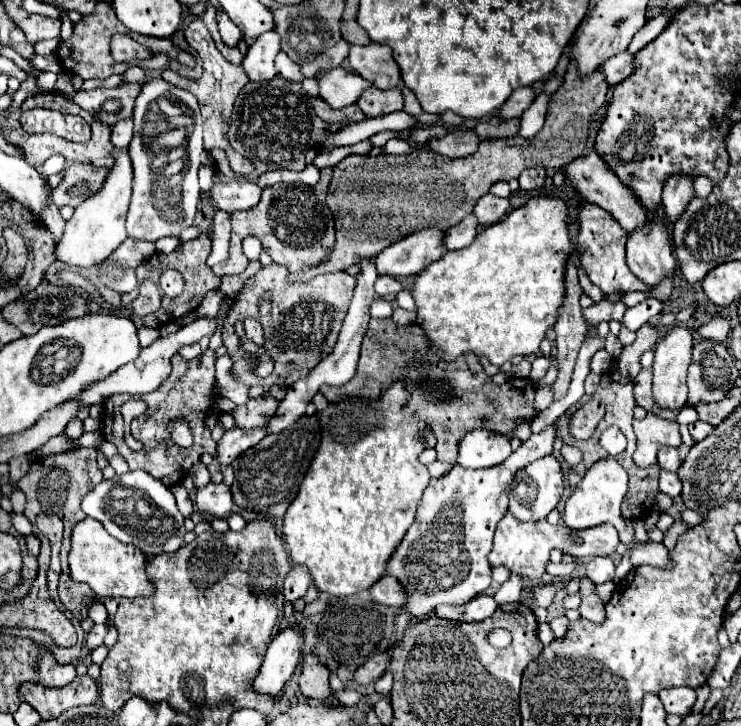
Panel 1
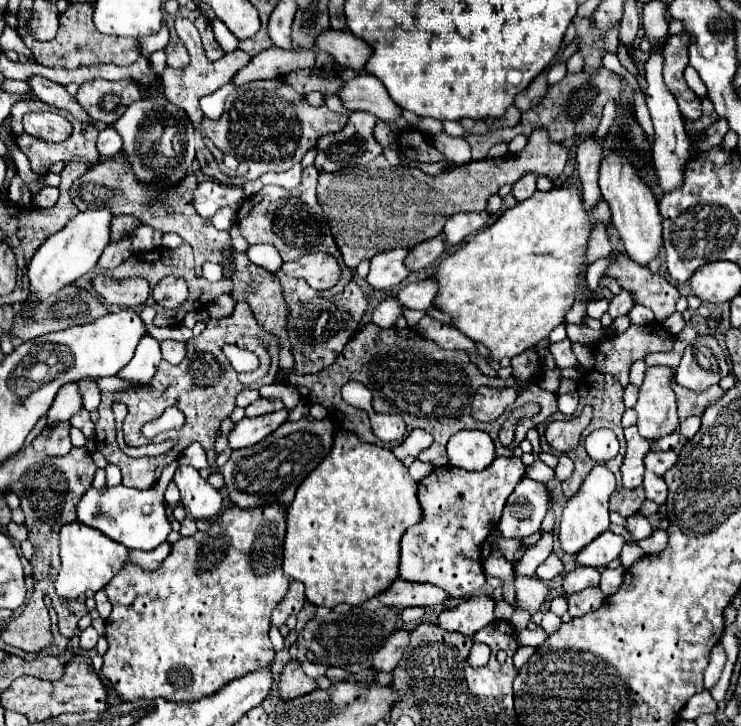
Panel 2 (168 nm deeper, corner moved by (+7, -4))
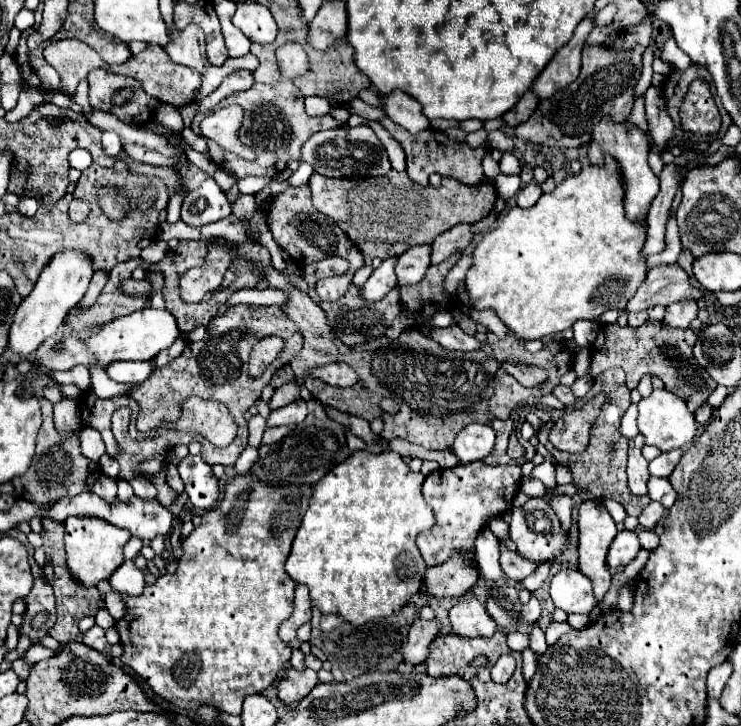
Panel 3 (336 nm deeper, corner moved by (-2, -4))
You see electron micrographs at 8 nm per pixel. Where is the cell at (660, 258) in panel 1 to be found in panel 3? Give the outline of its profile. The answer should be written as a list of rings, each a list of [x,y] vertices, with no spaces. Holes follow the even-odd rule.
[[[605,115],[597,123],[597,129],[593,129],[587,155],[589,155],[589,161],[593,165],[597,165],[597,163],[601,163],[603,153],[611,153],[621,165],[623,179],[625,179],[625,211],[627,211],[629,219],[633,219],[633,221],[645,219],[649,205],[651,205],[651,201],[659,189],[659,179],[653,175],[653,171],[649,169],[649,163],[647,163],[647,153],[649,153],[647,135],[639,127],[629,125],[627,121],[615,123],[609,115]]]

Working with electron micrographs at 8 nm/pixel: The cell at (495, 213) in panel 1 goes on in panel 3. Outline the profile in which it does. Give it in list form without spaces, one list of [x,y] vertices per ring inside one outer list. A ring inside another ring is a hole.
[[[455,225],[453,229],[441,233],[433,243],[431,243],[431,265],[439,265],[451,253],[457,249],[465,249],[473,239],[471,225]]]

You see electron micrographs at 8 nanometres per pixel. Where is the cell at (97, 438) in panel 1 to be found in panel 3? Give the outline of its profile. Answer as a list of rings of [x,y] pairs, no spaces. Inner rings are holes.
[[[61,397],[55,403],[55,425],[59,433],[73,433],[81,429],[81,415],[77,413],[77,401],[69,397]]]

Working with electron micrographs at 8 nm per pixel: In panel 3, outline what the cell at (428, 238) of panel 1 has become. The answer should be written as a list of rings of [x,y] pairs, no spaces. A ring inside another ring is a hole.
[[[385,259],[381,267],[373,269],[371,277],[367,279],[365,285],[361,285],[361,297],[365,301],[379,301],[385,297],[393,287],[397,287],[397,277],[393,273],[393,259]]]

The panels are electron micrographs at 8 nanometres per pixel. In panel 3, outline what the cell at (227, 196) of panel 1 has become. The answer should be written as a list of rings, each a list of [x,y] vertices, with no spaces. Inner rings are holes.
[[[207,177],[199,189],[189,191],[181,205],[181,221],[185,221],[191,227],[203,227],[229,215],[231,205],[225,193],[211,177]]]

